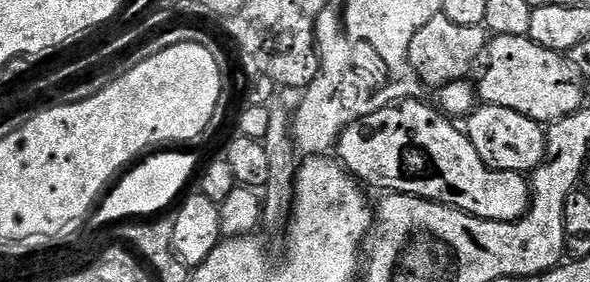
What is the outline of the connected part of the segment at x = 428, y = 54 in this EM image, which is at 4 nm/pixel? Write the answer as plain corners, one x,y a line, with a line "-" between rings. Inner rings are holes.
444,16
430,19
426,27
421,27
414,35
410,43
410,55
408,59
414,71
420,77
420,82
426,87
434,87
439,91
444,86
463,81
469,76
468,72
476,65
476,60
485,56
490,34
483,25
474,27
462,27

